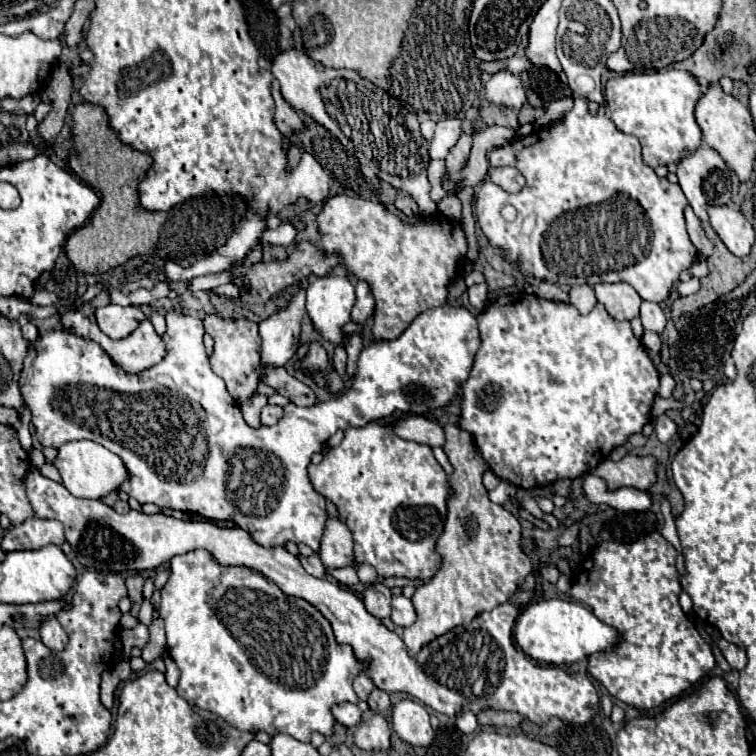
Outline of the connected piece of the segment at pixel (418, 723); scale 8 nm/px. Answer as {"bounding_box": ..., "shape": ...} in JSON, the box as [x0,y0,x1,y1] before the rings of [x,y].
{"bounding_box":[391,699,433,747],"shape":[[[403,699],[393,705],[391,727],[397,737],[401,737],[409,745],[427,747],[433,741],[433,727],[429,723],[427,709],[413,699]]]}

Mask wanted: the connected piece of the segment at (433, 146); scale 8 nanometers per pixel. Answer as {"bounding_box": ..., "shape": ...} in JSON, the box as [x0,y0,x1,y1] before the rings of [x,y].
{"bounding_box":[429,119,461,157],"shape":[[[443,119],[437,123],[433,141],[429,143],[429,155],[431,157],[445,157],[449,149],[457,143],[461,133],[461,121],[459,119]]]}

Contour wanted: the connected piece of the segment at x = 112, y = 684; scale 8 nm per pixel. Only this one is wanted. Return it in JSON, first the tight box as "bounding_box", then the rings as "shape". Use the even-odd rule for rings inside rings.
{"bounding_box":[101,671,119,709],"shape":[[[105,671],[101,675],[101,703],[111,709],[113,707],[113,699],[115,699],[115,689],[119,685],[119,677],[113,671]]]}

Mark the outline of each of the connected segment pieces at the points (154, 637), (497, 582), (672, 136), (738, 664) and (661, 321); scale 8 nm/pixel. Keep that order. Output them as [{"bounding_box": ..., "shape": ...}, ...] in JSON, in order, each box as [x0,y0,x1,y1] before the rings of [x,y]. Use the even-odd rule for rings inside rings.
[{"bounding_box":[141,611,165,665],"shape":[[[155,611],[153,617],[155,617],[155,619],[153,619],[153,623],[149,625],[151,639],[149,639],[149,643],[143,647],[143,653],[141,653],[141,657],[143,657],[143,661],[145,661],[147,665],[151,665],[155,659],[159,659],[161,653],[163,653],[163,649],[165,649],[165,629],[163,629],[163,619],[159,617],[157,611]]]},{"bounding_box":[403,423,533,657],"shape":[[[445,423],[443,431],[443,451],[453,465],[453,475],[449,477],[451,495],[447,499],[445,527],[435,545],[435,551],[441,555],[441,567],[411,597],[417,621],[405,629],[403,641],[413,657],[425,643],[451,631],[455,625],[469,625],[479,613],[505,603],[533,571],[531,559],[521,549],[519,521],[507,509],[489,501],[487,489],[481,483],[487,465],[475,453],[471,435],[451,423]]]},{"bounding_box":[605,69,701,167],"shape":[[[677,69],[629,73],[609,79],[605,85],[605,103],[611,111],[611,121],[619,131],[633,133],[641,141],[643,161],[649,167],[677,163],[701,145],[701,129],[693,117],[699,97],[701,87],[695,77]]]},{"bounding_box":[719,639,747,669],"shape":[[[719,639],[719,649],[721,653],[725,655],[727,663],[733,667],[733,669],[743,669],[747,665],[747,653],[743,647],[735,645],[735,643],[729,643],[725,639]]]},{"bounding_box":[641,301,667,333],"shape":[[[651,301],[641,303],[641,321],[643,321],[643,327],[647,331],[653,331],[653,333],[661,333],[665,329],[665,323],[667,323],[663,309]]]}]

